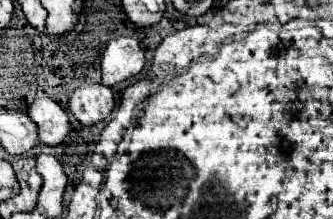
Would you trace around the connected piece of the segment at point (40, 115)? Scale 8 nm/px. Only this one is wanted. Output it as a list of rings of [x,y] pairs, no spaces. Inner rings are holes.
[[[49,97],[35,99],[27,107],[27,115],[31,117],[33,123],[37,123],[41,143],[59,145],[65,141],[65,137],[69,133],[69,117],[57,101],[53,101]]]

